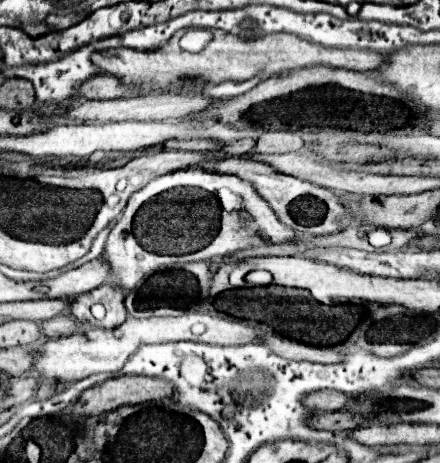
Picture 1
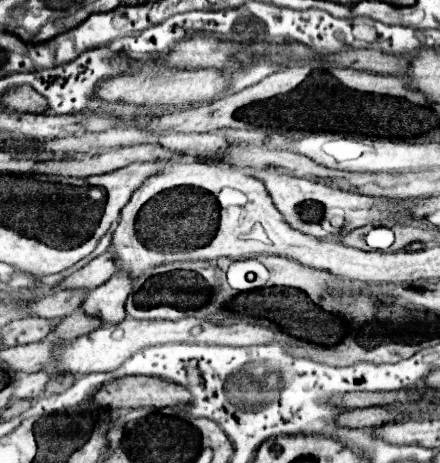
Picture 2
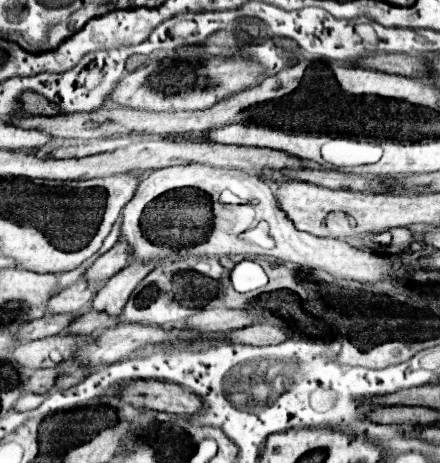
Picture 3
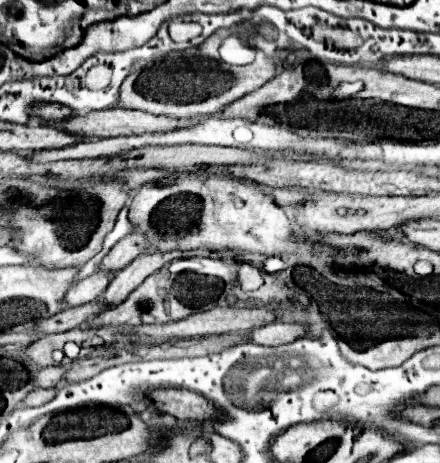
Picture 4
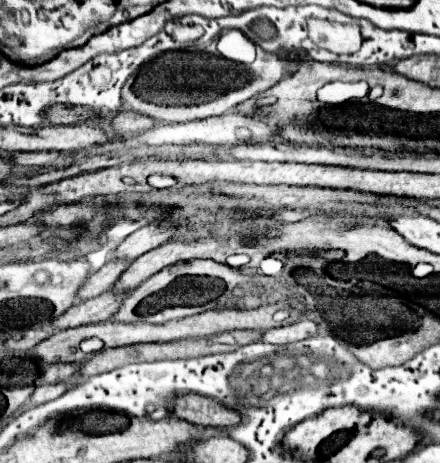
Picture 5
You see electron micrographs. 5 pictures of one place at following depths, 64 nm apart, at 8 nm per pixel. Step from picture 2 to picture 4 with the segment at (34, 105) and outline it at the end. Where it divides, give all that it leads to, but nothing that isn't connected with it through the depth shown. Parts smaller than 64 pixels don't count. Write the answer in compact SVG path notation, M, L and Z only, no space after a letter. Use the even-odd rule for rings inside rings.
M38 104L34 108L34 112L36 112L36 116L40 116L46 122L64 122L70 116L74 116L74 112L70 108L60 106L60 104Z

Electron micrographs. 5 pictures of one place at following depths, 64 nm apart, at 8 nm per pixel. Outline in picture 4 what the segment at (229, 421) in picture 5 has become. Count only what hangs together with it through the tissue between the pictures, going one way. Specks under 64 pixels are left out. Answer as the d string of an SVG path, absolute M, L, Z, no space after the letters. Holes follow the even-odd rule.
M154 390L152 400L160 412L170 414L178 420L208 422L220 418L218 410L208 398L190 390Z

